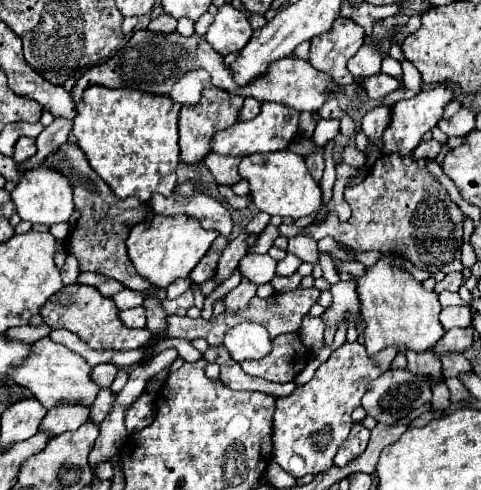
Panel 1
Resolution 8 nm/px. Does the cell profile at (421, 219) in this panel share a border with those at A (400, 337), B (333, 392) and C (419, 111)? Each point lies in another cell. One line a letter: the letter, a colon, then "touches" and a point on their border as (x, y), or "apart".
A: touches (395, 251)
B: apart
C: touches (397, 153)

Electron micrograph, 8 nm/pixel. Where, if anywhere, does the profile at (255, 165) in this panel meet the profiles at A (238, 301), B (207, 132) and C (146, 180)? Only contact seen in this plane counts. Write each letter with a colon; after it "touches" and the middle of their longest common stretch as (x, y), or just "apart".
A: apart
B: apart
C: apart

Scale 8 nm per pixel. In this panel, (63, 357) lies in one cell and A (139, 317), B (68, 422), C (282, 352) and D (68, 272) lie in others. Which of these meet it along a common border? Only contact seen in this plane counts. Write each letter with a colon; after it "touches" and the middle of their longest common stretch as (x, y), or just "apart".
A: apart
B: touches (68, 404)
C: apart
D: apart

